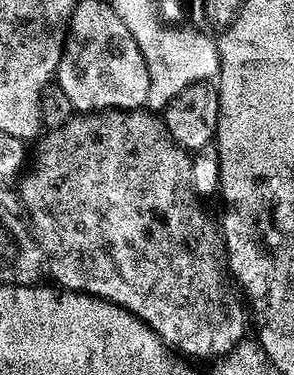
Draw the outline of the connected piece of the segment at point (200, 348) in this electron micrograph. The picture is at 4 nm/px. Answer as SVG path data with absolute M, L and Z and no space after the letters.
M145 108L107 109L96 113L84 113L73 116L70 121L62 125L61 129L49 130L37 142L37 145L38 154L35 157L33 154L32 157L34 166L30 165L28 169L30 174L26 173L21 178L23 181L20 196L34 240L42 248L45 268L55 277L53 280L63 289L76 289L79 293L102 297L113 305L124 307L129 313L139 317L148 327L152 327L152 331L156 331L156 335L161 341L166 342L171 350L177 351L187 358L214 357L213 359L221 359L232 352L247 336L248 313L228 268L226 243L222 240L222 230L216 224L215 218L213 221L206 214L205 207L198 202L198 193L194 190L193 179L190 178L191 154L172 139L172 135L166 129L165 120Z

